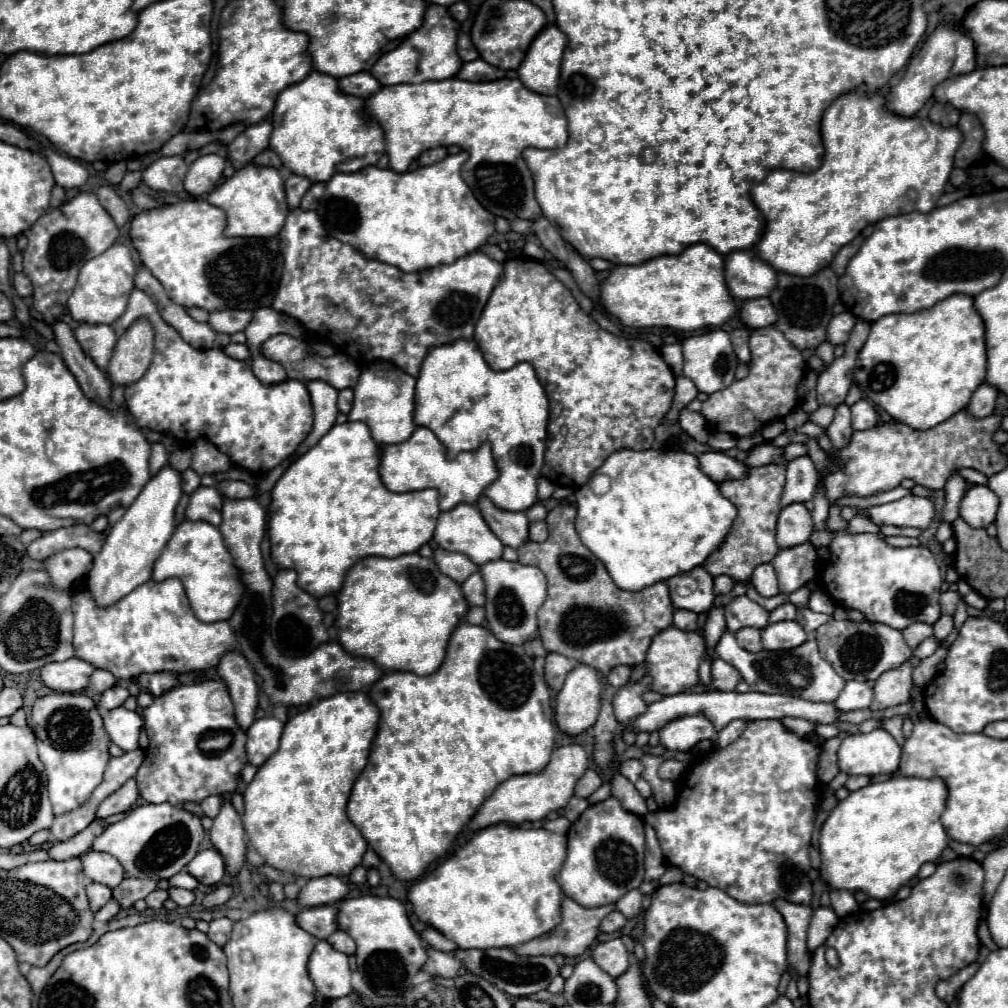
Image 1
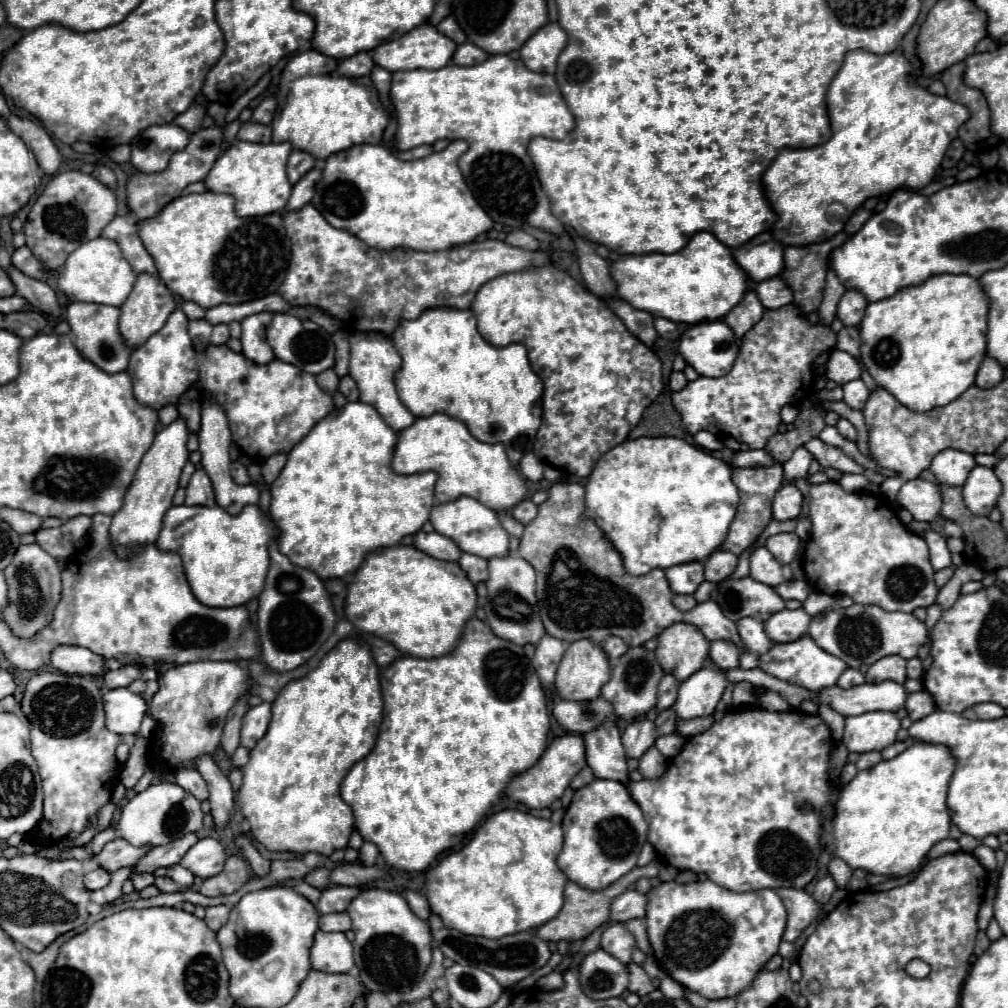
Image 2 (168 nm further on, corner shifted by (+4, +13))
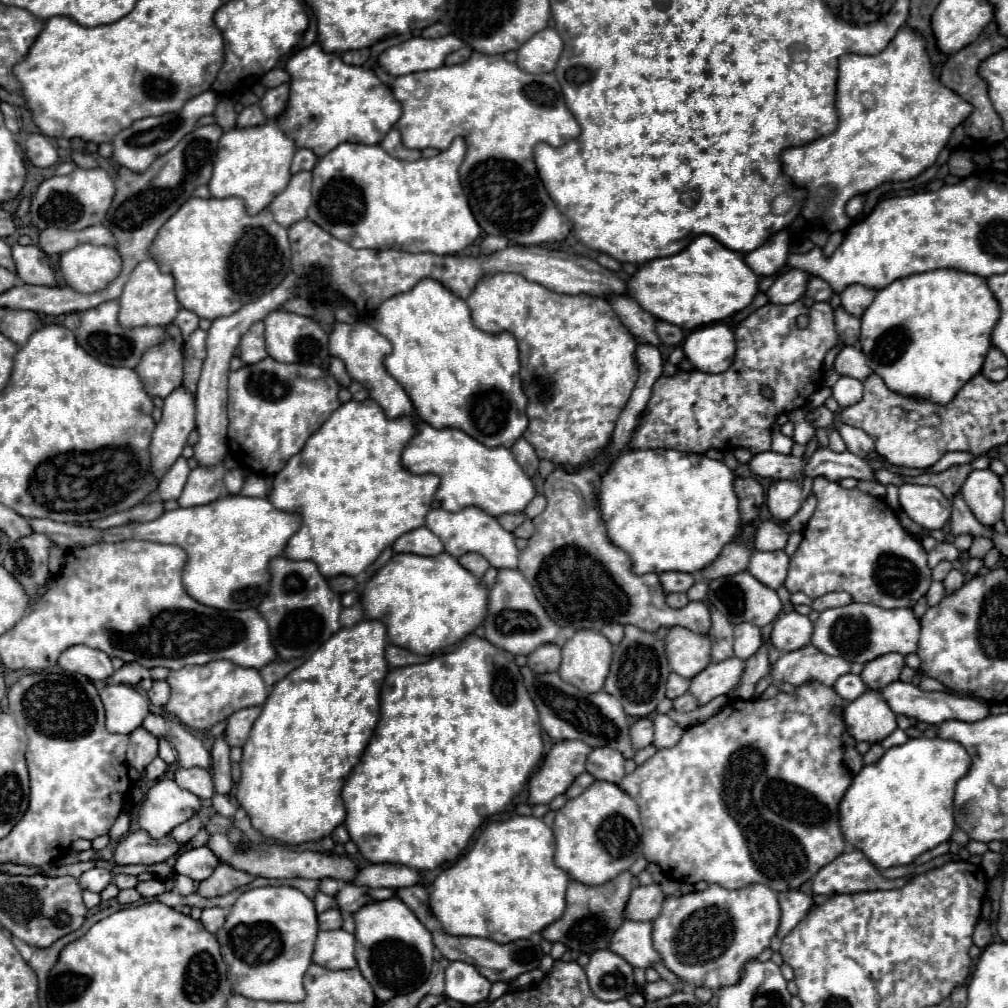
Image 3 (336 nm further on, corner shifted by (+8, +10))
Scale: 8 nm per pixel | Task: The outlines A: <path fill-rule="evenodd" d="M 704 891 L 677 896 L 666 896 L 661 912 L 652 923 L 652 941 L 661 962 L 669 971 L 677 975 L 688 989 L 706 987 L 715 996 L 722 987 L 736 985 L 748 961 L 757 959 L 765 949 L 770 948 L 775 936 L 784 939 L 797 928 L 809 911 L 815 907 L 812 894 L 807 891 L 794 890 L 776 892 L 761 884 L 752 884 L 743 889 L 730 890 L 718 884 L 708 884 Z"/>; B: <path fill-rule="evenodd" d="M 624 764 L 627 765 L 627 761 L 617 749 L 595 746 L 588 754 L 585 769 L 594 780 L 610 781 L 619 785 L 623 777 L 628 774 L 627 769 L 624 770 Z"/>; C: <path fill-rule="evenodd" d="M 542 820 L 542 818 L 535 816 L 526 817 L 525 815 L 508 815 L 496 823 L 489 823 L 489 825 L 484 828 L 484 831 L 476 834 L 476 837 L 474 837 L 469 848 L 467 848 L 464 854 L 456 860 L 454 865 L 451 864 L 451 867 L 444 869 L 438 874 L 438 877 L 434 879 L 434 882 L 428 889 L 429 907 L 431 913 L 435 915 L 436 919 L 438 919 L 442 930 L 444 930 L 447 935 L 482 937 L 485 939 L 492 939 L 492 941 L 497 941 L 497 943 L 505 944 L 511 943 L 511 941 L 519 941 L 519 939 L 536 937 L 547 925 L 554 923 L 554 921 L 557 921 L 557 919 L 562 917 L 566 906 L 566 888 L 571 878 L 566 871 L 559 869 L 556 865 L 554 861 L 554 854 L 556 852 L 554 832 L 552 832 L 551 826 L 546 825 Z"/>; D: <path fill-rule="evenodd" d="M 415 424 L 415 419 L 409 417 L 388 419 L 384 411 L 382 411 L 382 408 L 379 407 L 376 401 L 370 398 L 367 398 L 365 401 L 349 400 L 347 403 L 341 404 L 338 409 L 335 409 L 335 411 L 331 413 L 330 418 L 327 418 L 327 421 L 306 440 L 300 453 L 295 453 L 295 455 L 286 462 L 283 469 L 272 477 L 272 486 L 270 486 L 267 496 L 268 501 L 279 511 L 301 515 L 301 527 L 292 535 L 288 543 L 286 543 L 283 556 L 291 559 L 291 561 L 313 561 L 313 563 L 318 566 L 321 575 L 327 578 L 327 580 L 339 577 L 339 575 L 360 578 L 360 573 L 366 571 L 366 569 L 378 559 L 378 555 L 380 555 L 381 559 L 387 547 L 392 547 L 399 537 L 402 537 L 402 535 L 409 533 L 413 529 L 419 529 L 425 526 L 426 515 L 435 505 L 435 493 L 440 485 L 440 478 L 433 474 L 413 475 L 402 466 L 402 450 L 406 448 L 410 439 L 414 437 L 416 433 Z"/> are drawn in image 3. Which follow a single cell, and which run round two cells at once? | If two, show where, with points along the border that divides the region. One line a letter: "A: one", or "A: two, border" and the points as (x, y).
A: two, border (778, 892), (777, 901), (780, 909), (780, 918), (776, 929), (777, 935)
B: one
C: one
D: one

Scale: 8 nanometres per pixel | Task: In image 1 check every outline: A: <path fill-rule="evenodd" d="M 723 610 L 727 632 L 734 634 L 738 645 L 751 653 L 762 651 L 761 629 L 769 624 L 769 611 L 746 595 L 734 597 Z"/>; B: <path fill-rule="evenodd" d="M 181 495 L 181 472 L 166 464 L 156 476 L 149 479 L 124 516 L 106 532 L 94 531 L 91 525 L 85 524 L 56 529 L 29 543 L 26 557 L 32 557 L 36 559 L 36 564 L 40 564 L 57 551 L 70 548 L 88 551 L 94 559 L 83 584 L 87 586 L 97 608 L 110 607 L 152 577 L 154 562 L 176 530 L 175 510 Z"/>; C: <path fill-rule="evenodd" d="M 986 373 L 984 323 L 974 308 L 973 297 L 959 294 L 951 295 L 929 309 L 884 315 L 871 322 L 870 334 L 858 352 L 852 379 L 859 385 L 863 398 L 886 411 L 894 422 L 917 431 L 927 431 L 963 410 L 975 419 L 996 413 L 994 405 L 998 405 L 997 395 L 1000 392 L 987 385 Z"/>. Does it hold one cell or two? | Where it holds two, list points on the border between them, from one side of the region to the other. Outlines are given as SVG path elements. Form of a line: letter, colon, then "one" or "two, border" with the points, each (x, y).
A: two, border (760, 630), (754, 626), (744, 626), (733, 633)
B: two, border (106, 532), (105, 541), (94, 556)
C: two, border (985, 382), (971, 395), (965, 409)

